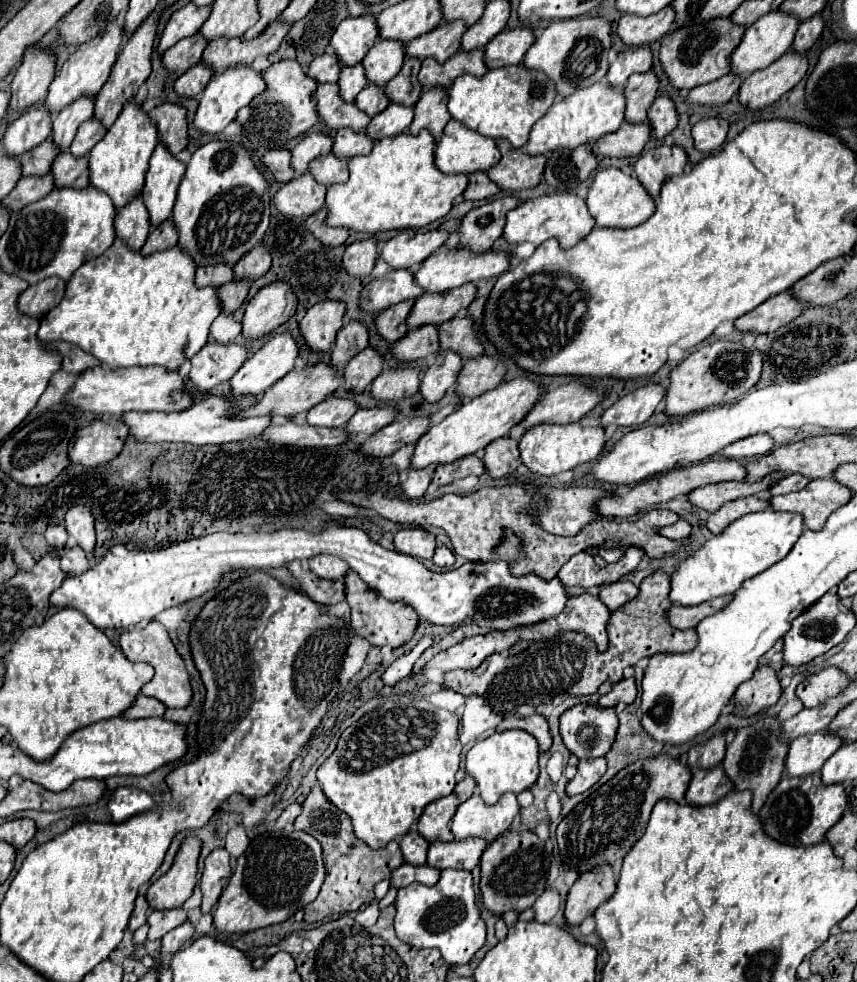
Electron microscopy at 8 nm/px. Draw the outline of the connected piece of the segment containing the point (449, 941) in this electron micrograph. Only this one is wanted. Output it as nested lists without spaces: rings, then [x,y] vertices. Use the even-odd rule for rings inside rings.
[[[443,870],[435,886],[411,884],[399,888],[395,914],[395,932],[399,940],[415,948],[437,948],[447,964],[469,964],[475,952],[485,944],[487,928],[481,920],[481,912],[475,904],[475,890],[471,872],[465,870]]]

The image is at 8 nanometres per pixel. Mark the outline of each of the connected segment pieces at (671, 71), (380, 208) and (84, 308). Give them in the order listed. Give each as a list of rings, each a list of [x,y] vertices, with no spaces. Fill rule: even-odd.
[[[715,18],[703,24],[689,24],[683,28],[675,28],[663,38],[659,60],[663,70],[667,72],[671,84],[679,90],[691,90],[695,86],[713,82],[731,72],[731,52],[739,46],[745,28],[739,24],[731,24],[731,18]]]
[[[425,128],[421,134],[413,136],[409,132],[397,134],[395,138],[383,138],[375,144],[369,156],[355,156],[349,160],[349,180],[345,184],[333,184],[327,188],[327,224],[329,226],[343,226],[357,232],[377,234],[383,230],[401,230],[401,228],[423,228],[439,218],[443,218],[453,200],[465,192],[469,178],[467,174],[443,174],[435,166],[435,136]]]
[[[115,238],[103,256],[83,262],[73,272],[65,298],[41,318],[39,338],[71,342],[111,368],[159,364],[177,370],[207,344],[209,326],[219,312],[217,288],[195,286],[195,264],[183,248],[141,256]]]

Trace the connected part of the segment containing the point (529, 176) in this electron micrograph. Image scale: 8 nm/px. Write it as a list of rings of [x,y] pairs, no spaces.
[[[497,140],[497,146],[503,154],[499,164],[489,170],[489,178],[499,184],[501,190],[525,190],[541,182],[541,174],[547,158],[543,154],[531,156],[523,148],[511,148],[507,140]]]

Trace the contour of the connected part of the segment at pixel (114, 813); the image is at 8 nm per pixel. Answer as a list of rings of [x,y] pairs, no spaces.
[[[121,786],[121,788],[113,790],[107,808],[109,808],[113,822],[123,822],[123,820],[127,820],[143,810],[149,810],[153,804],[155,802],[147,792],[143,792],[139,788]]]

